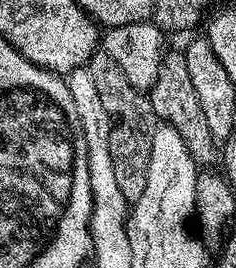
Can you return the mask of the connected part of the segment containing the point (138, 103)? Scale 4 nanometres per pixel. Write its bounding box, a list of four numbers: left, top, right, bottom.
[87,51,159,203]

